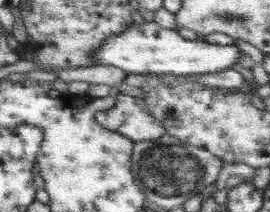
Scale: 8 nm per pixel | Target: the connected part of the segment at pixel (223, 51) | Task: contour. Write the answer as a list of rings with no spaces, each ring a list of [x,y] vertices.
[[[155,22],[131,24],[127,29],[105,40],[101,49],[93,55],[97,65],[107,65],[130,74],[169,74],[174,76],[200,76],[232,69],[238,63],[240,53],[235,45],[211,45],[203,40],[187,40],[176,30],[165,29]]]

